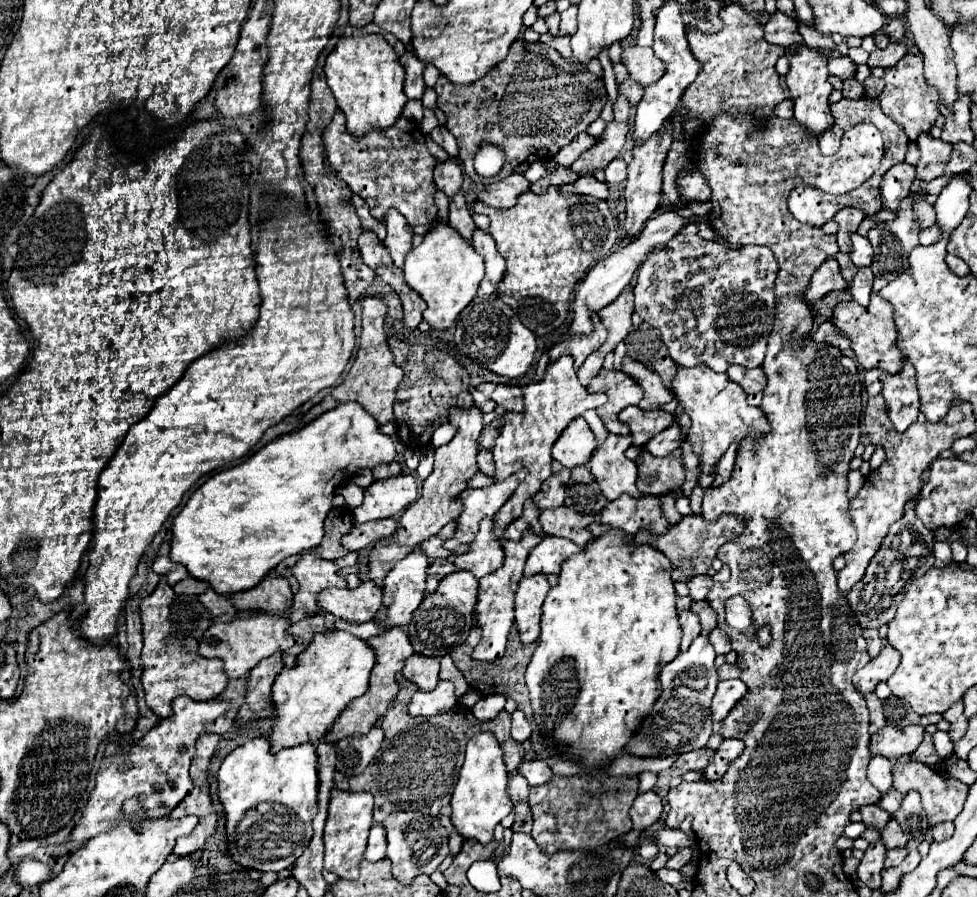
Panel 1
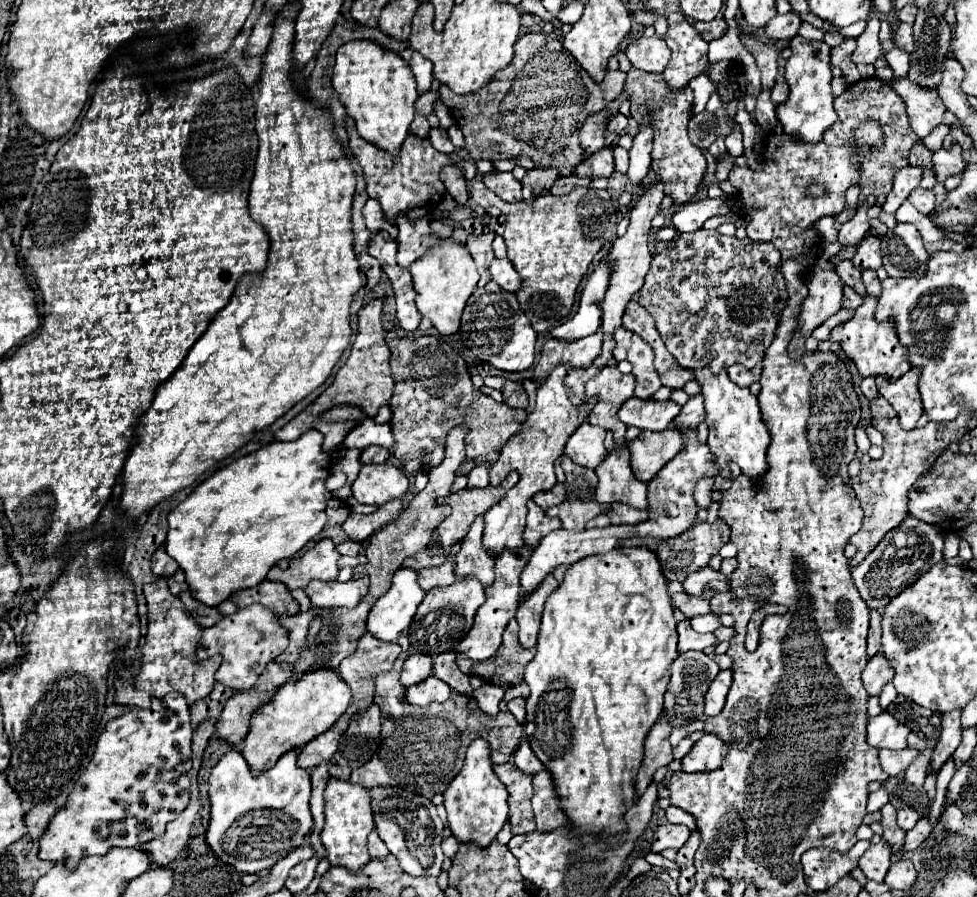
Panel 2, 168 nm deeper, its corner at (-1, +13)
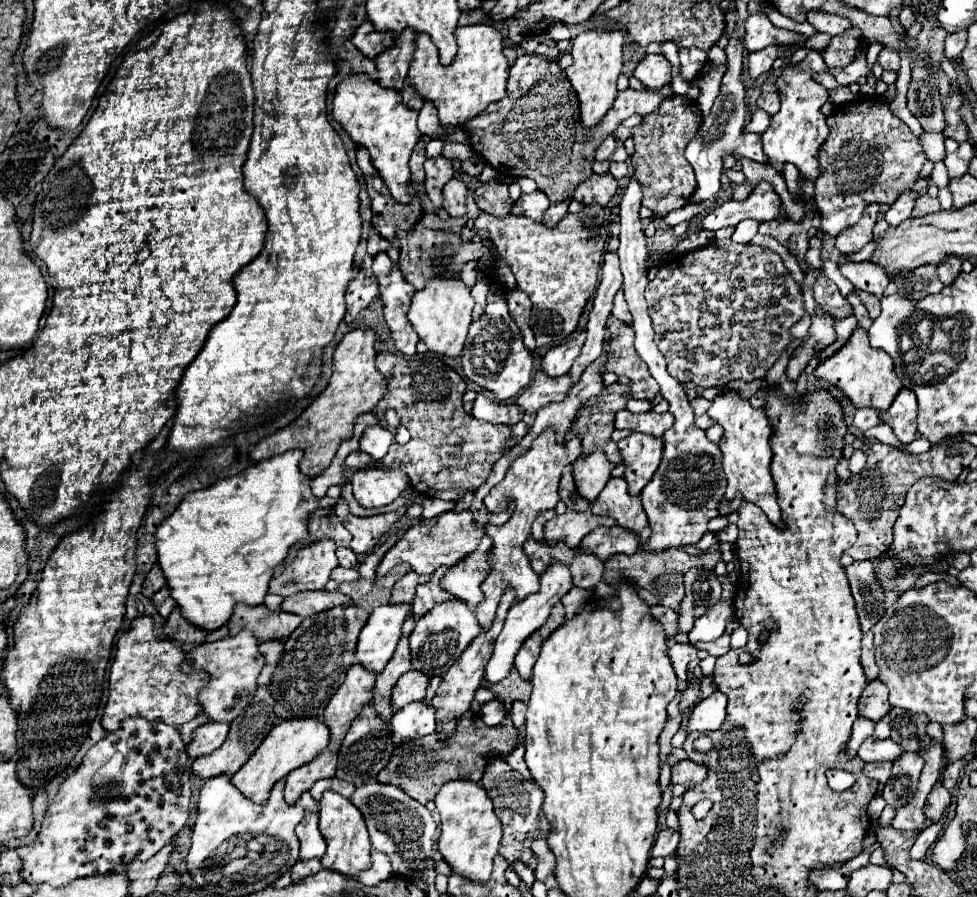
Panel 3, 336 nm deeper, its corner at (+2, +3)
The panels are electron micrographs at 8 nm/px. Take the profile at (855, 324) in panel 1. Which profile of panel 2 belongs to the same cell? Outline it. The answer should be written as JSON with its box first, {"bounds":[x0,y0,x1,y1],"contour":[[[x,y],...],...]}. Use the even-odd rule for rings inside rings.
{"bounds":[830,297,910,381],"contour":[[[866,297],[864,303],[856,309],[854,317],[842,325],[838,325],[836,329],[832,329],[830,333],[830,341],[838,343],[840,349],[846,353],[846,357],[850,361],[854,361],[860,377],[878,377],[884,375],[890,381],[902,377],[906,371],[910,371],[910,365],[906,361],[906,349],[900,345],[898,335],[894,331],[892,323],[878,323],[874,321],[874,311],[876,311],[876,297]]]}

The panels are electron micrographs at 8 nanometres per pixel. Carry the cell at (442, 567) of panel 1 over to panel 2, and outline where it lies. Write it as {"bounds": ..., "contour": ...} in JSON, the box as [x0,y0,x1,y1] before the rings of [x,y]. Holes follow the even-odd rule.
{"bounds":[418,543,461,591],"contour":[[[457,543],[453,546],[450,554],[447,558],[450,561],[446,561],[444,565],[440,567],[430,567],[430,569],[422,569],[418,573],[418,583],[424,591],[430,591],[434,587],[446,587],[446,585],[452,585],[456,581],[456,575],[454,575],[454,563],[452,563],[454,555],[460,550],[461,543]]]}

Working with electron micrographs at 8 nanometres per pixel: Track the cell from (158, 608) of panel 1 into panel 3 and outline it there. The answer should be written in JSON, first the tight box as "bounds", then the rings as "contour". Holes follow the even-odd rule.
{"bounds":[103,615,209,731],"contour":[[[141,615],[131,623],[131,629],[123,633],[116,643],[116,653],[109,675],[109,699],[103,713],[103,727],[117,731],[121,721],[133,715],[145,719],[161,719],[167,725],[179,727],[201,713],[197,701],[203,685],[209,683],[205,671],[181,673],[185,651],[175,645],[173,639],[161,639],[155,635],[155,621],[149,615]]]}

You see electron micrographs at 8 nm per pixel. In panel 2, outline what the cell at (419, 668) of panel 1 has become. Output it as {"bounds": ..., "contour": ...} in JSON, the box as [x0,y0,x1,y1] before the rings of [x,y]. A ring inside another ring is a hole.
{"bounds":[400,653,432,687],"contour":[[[416,653],[404,661],[400,683],[404,687],[410,687],[410,685],[416,685],[416,683],[424,681],[426,677],[430,677],[430,673],[432,673],[432,659],[428,655]]]}

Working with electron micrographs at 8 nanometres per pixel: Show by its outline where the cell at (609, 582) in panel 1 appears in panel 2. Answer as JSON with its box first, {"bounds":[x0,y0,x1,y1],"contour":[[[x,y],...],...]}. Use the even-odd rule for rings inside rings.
{"bounds":[524,547,678,837],"contour":[[[620,547],[620,549],[614,549],[606,555],[586,557],[582,561],[574,563],[572,567],[568,567],[564,581],[546,601],[542,625],[540,625],[540,635],[538,635],[538,643],[536,643],[536,657],[526,665],[526,671],[524,671],[524,679],[528,681],[528,687],[530,687],[530,697],[526,699],[524,731],[526,731],[528,743],[534,751],[534,755],[538,755],[538,759],[544,763],[544,767],[550,771],[550,775],[554,779],[554,789],[556,789],[558,801],[560,801],[560,807],[570,821],[570,829],[576,831],[574,837],[582,837],[580,833],[618,835],[618,831],[626,831],[624,815],[638,801],[634,785],[636,785],[638,767],[642,765],[644,739],[646,739],[650,727],[656,723],[656,719],[662,713],[664,693],[668,689],[668,679],[670,679],[670,663],[678,657],[676,621],[672,615],[672,603],[670,603],[666,583],[668,581],[662,575],[660,563],[650,549],[646,549],[646,547],[632,547],[632,549]]]}

